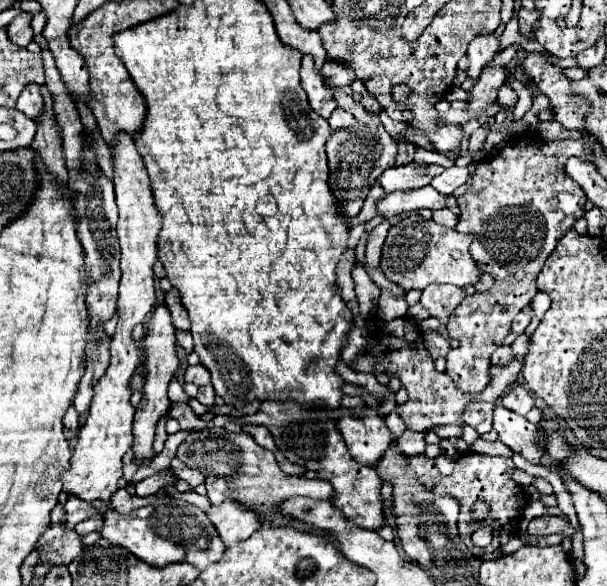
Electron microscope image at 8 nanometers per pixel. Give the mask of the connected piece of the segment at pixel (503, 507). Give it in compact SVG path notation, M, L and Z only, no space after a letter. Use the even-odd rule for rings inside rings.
M464 453L454 461L454 471L452 475L442 475L432 459L428 459L426 455L414 455L414 457L406 457L408 467L416 473L416 479L434 495L450 495L456 497L460 501L460 517L458 517L458 535L462 539L462 543L470 549L472 555L482 555L482 553L492 553L500 547L500 533L510 525L510 523L518 523L524 515L524 507L530 503L528 495L524 493L524 487L520 483L516 483L510 475L510 469L514 469L514 463L510 457L500 457L500 455L484 455L484 453ZM484 501L490 511L488 517L482 521L474 521L472 519L472 507L474 503ZM480 525L490 525L494 529L494 537L492 543L484 549L474 547L470 541L470 535L480 527Z

